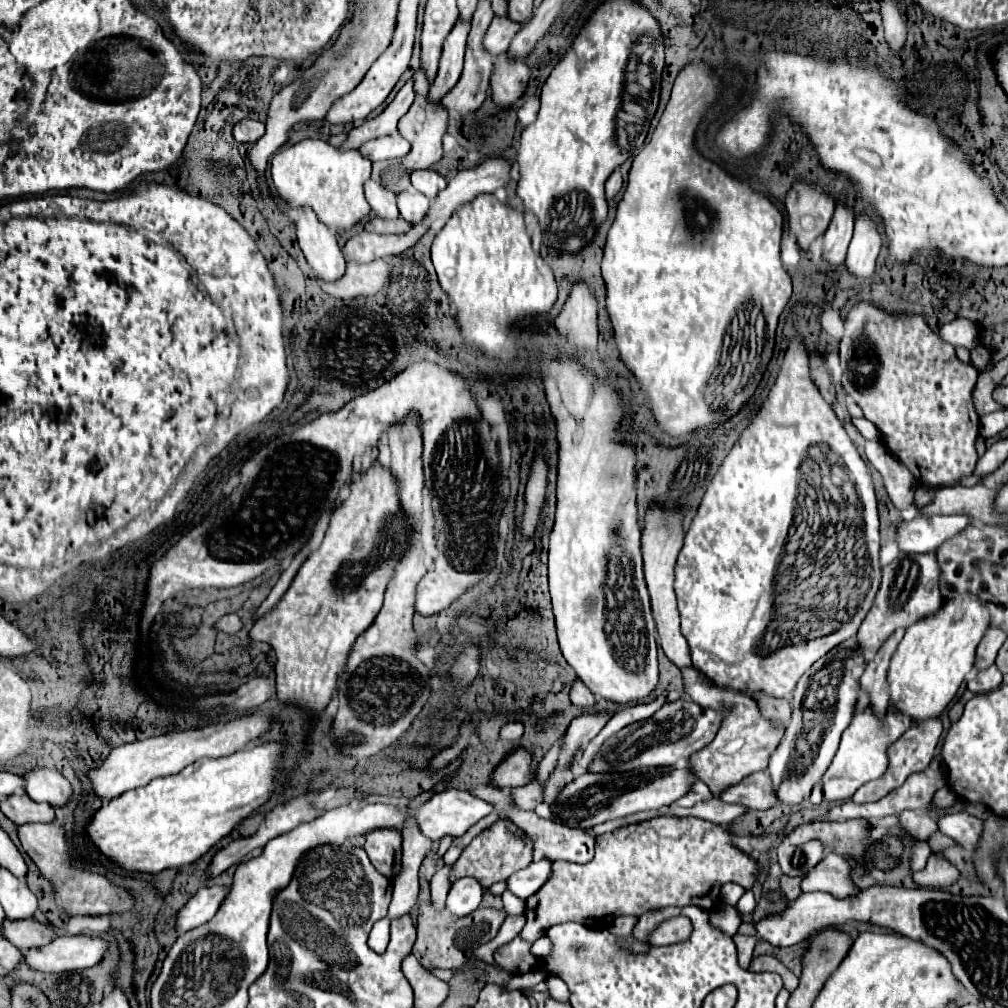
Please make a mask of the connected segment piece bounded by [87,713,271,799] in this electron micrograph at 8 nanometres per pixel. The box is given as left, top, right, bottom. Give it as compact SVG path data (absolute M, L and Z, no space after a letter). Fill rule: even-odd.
M255 713L255 715L239 717L239 719L233 719L233 721L211 723L211 725L205 725L201 729L173 731L173 733L157 735L157 737L145 739L145 741L125 743L121 747L111 749L111 753L107 755L107 759L101 765L87 771L87 777L89 777L91 785L93 785L95 797L113 799L113 797L117 797L117 795L121 795L121 793L125 793L129 789L147 785L155 777L175 775L177 771L185 769L187 765L195 763L201 757L217 759L217 757L231 755L231 753L243 749L249 743L257 745L259 735L263 731L267 731L269 725L271 725L271 717L267 713Z

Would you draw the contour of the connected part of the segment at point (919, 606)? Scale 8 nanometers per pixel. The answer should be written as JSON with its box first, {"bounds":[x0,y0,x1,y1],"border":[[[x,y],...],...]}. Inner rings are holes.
{"bounds":[857,553,941,659],"border":[[[899,553],[889,565],[883,567],[883,583],[875,597],[875,603],[871,611],[867,613],[865,621],[861,623],[861,629],[857,633],[857,639],[863,647],[863,653],[867,659],[871,659],[881,643],[897,629],[897,627],[911,627],[915,621],[935,613],[941,603],[941,591],[939,591],[939,575],[941,569],[937,567],[937,555],[909,555]]]}

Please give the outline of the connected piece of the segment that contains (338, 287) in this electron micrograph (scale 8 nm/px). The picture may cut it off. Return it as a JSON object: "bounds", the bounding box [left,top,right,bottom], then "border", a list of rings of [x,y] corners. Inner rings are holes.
{"bounds":[317,259,391,299],"border":[[[375,259],[373,263],[347,261],[343,279],[337,279],[333,283],[325,283],[317,279],[317,283],[325,293],[345,299],[345,297],[359,297],[359,295],[375,295],[389,281],[389,275],[391,269],[383,259]]]}

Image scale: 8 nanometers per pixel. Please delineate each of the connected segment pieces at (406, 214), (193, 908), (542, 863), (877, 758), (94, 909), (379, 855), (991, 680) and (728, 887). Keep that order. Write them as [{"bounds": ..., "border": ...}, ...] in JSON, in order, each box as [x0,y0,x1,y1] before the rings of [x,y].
[{"bounds":[397,191,429,223],"border":[[[403,191],[403,193],[397,193],[397,207],[405,221],[415,223],[425,217],[429,199],[425,199],[425,195],[421,195],[419,191]]]},{"bounds":[175,887,229,935],"border":[[[201,887],[189,901],[187,905],[181,907],[177,913],[175,929],[179,935],[183,935],[189,929],[195,929],[197,925],[207,923],[219,909],[221,901],[227,897],[229,887]]]},{"bounds":[507,857,551,899],"border":[[[541,857],[535,859],[527,869],[521,869],[517,873],[513,873],[507,883],[509,883],[509,891],[515,893],[519,899],[527,899],[531,897],[537,889],[541,889],[545,885],[545,881],[549,879],[549,871],[551,871],[549,859]]]},{"bounds":[823,705,907,801],"border":[[[869,705],[865,707],[865,711],[855,713],[851,725],[843,731],[841,745],[839,745],[829,769],[823,775],[825,799],[827,801],[845,801],[869,779],[881,777],[889,765],[887,763],[889,745],[895,743],[895,739],[899,739],[901,733],[905,733],[905,731],[907,731],[907,725],[901,719],[901,715],[897,715],[897,711],[887,711],[885,719],[877,719],[877,715],[873,715],[873,711],[869,711]]]},{"bounds":[17,823,133,915],"border":[[[57,823],[21,825],[17,827],[17,835],[23,851],[35,861],[41,873],[53,883],[59,907],[69,915],[107,915],[107,913],[129,911],[133,907],[133,899],[125,889],[111,885],[105,877],[97,873],[87,873],[81,869],[73,869],[69,865],[69,859],[71,859],[69,845],[65,839],[65,831]]]},{"bounds":[365,829,401,879],"border":[[[393,829],[371,831],[365,849],[379,873],[393,879],[401,869],[401,833]]]},{"bounds":[967,665,1001,693],"border":[[[997,665],[987,667],[985,671],[977,671],[969,681],[967,681],[967,689],[973,693],[987,693],[993,691],[1001,685],[1001,671],[997,669]]]},{"bounds":[721,883,745,905],"border":[[[725,883],[721,887],[721,901],[727,905],[737,905],[737,901],[741,899],[741,895],[745,893],[745,889],[737,883]]]}]

